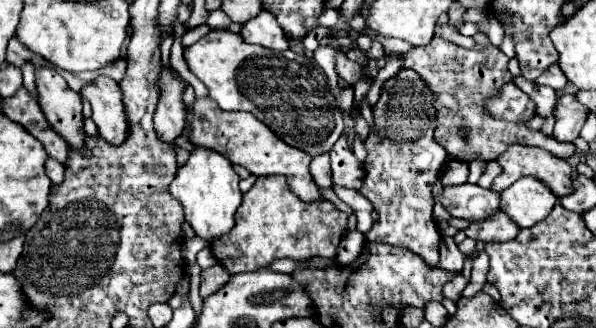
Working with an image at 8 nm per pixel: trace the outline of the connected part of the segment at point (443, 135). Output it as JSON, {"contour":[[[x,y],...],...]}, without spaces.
{"contour":[[[434,37],[426,47],[412,47],[404,53],[404,67],[414,69],[434,95],[432,105],[438,117],[436,141],[448,151],[448,157],[466,163],[494,161],[496,155],[506,151],[506,147],[520,143],[546,149],[560,159],[570,159],[576,153],[574,143],[558,143],[556,139],[548,139],[540,131],[530,131],[526,123],[508,123],[488,117],[484,111],[484,99],[496,93],[504,83],[512,81],[512,75],[506,69],[508,57],[500,49],[490,45],[488,39],[484,43],[478,39],[474,41],[478,43],[476,49],[464,49],[442,37]]]}

